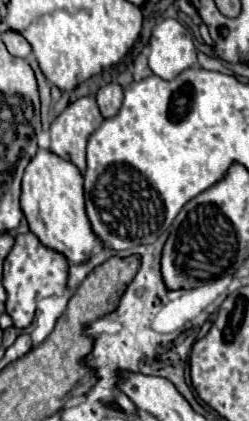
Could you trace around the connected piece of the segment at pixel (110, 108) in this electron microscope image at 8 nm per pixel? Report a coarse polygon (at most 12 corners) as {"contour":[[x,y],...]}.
{"contour":[[116,82],[100,88],[96,94],[100,114],[116,116],[122,88]]}

